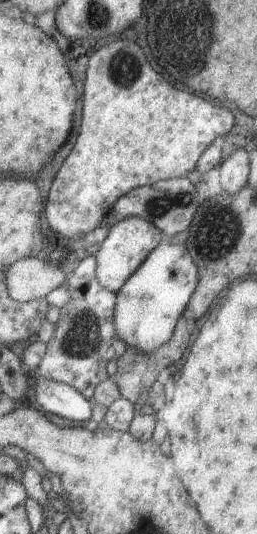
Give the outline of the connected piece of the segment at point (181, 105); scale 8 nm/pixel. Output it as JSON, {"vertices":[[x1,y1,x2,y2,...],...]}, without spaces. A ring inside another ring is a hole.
{"vertices":[[121,39,121,41,115,41,111,45,105,45,101,47,93,57,91,57,91,65,89,65,89,75,87,75,87,85,85,85,85,113,83,113,83,127,81,127,81,135,79,135,79,141,73,149,73,153,67,157,65,165,61,167,55,183,50,188,48,200,46,201,45,213,47,213,47,225,51,225,55,231,59,231,61,235,65,235,65,239,77,239,85,233,91,233,95,229,100,230,101,221,103,217,107,217,114,205,123,197,129,193,130,189,141,187,144,185,153,185,157,181,167,180,176,177,184,177,188,172,195,171,197,165,197,159,209,145,211,141,217,137,223,137,225,133,231,130,233,125,233,115,227,108,219,105,213,105,193,93,185,93,185,91,179,91,179,89,173,89,169,85,169,81,165,81,165,77,161,77,161,73,157,73,157,69,153,69,153,61,149,61,149,57,145,57,145,49,141,49,139,45,131,43,129,39]]}

